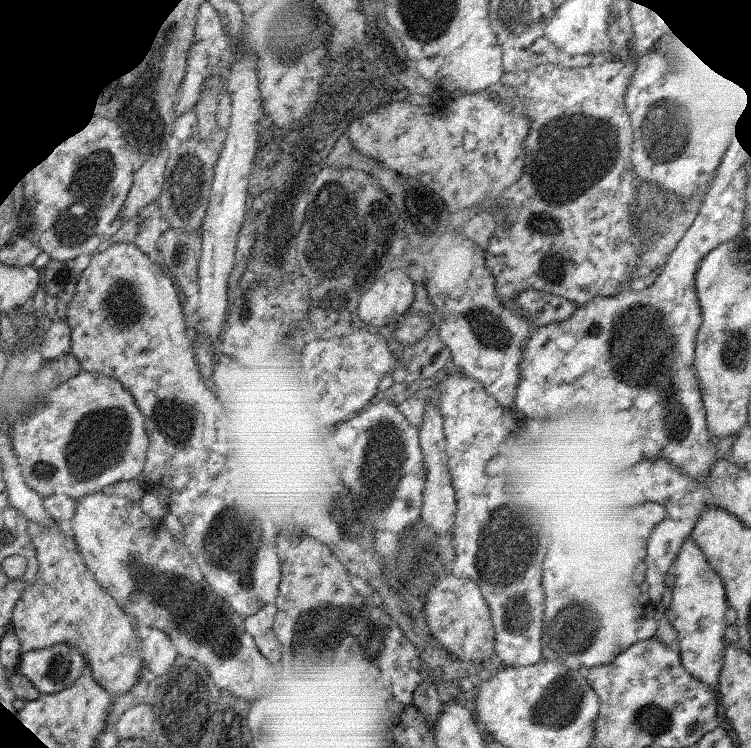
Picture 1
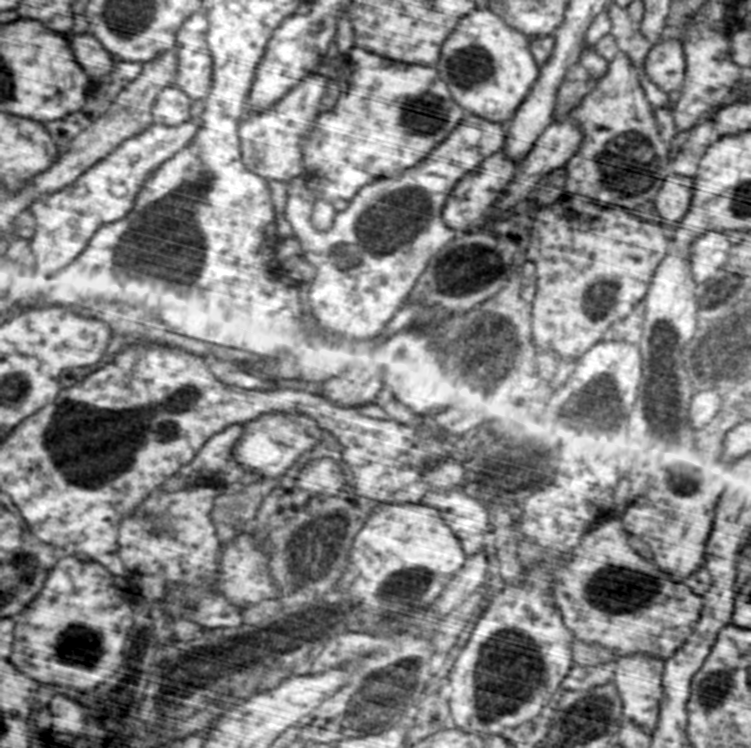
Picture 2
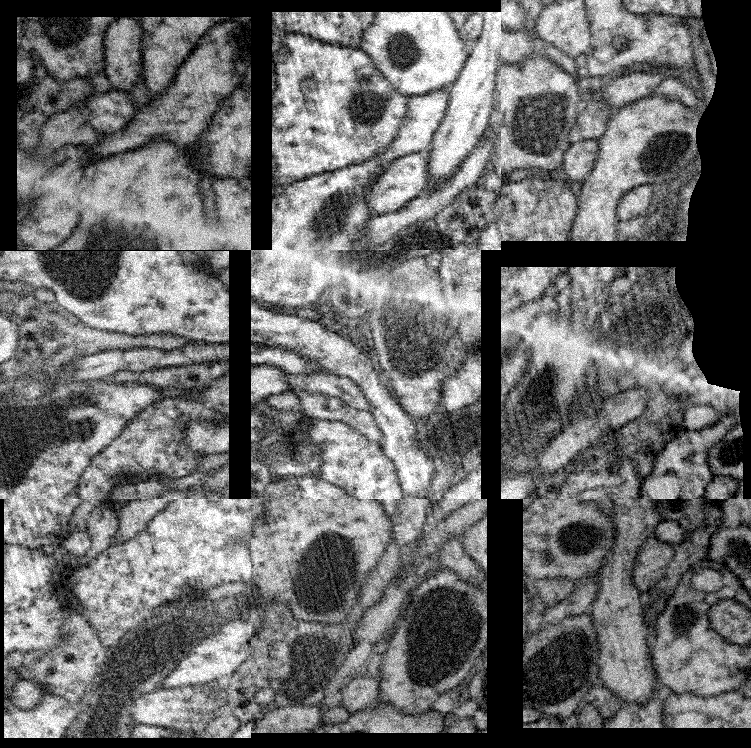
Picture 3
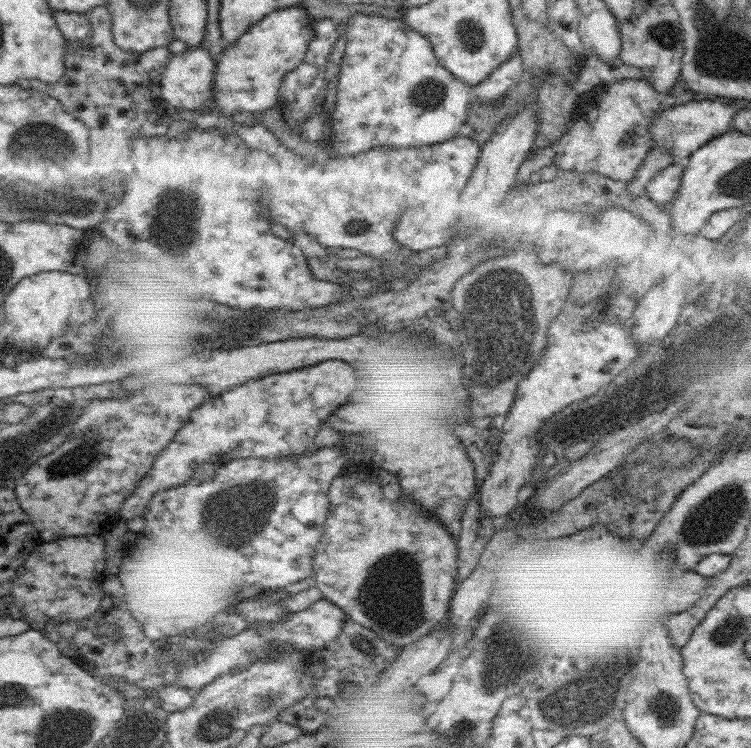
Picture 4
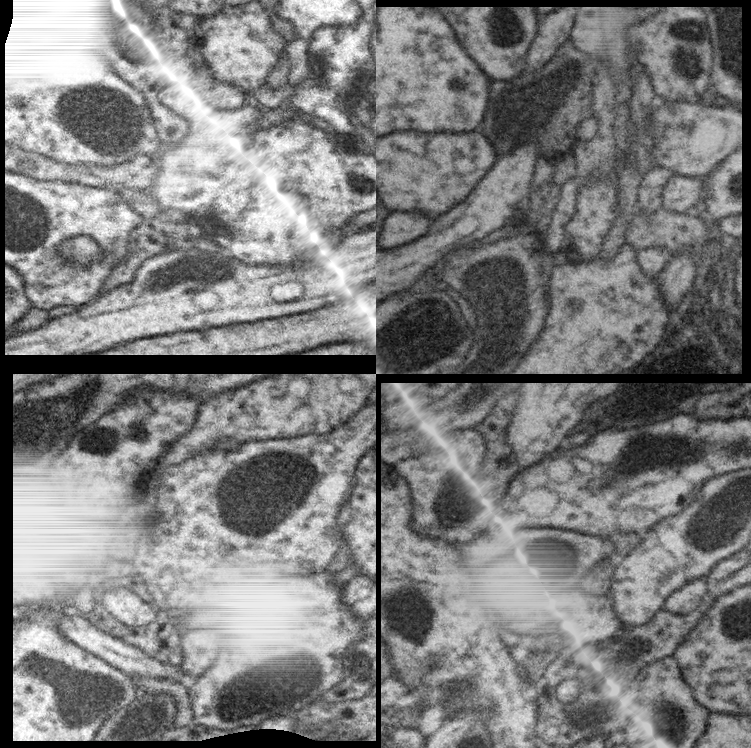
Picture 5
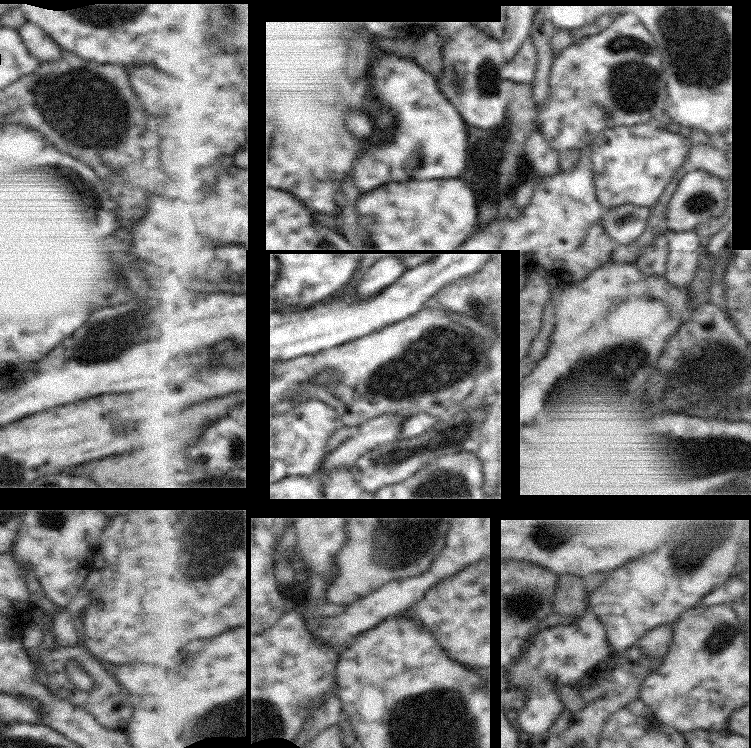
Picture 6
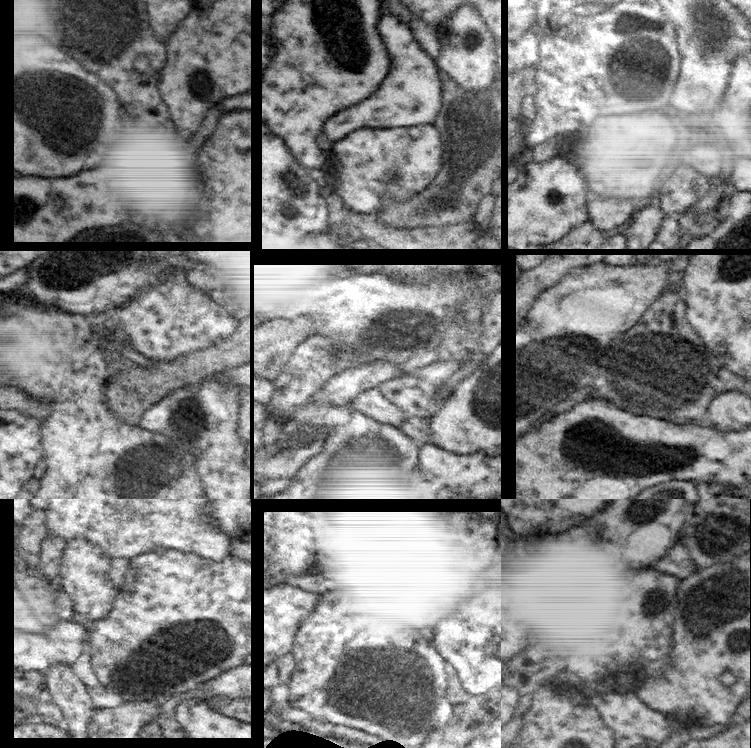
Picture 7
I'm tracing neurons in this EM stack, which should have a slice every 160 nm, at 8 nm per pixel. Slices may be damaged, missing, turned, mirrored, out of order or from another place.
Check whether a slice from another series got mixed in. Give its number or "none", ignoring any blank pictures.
none

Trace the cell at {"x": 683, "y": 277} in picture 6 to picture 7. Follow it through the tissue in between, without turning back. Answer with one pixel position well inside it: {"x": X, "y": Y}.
{"x": 647, "y": 224}

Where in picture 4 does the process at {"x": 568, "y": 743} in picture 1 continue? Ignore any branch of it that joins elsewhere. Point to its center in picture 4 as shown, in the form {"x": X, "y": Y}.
{"x": 469, "y": 22}

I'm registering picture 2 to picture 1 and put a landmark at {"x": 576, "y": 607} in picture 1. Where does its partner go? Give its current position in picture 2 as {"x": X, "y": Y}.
{"x": 400, "y": 126}

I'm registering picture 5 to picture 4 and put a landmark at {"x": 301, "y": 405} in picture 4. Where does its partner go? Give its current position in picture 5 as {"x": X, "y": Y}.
{"x": 335, "y": 388}

